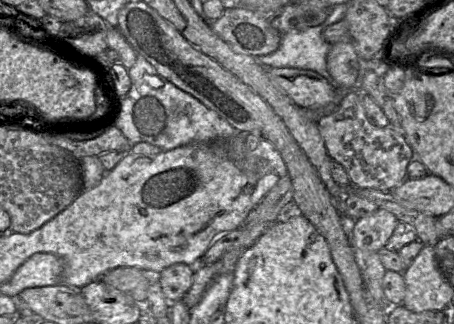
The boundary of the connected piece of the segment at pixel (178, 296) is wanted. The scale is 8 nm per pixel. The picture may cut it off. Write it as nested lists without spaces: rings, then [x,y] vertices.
[[[177,263],[160,272],[159,285],[166,299],[172,304],[182,301],[193,284],[196,266]]]

